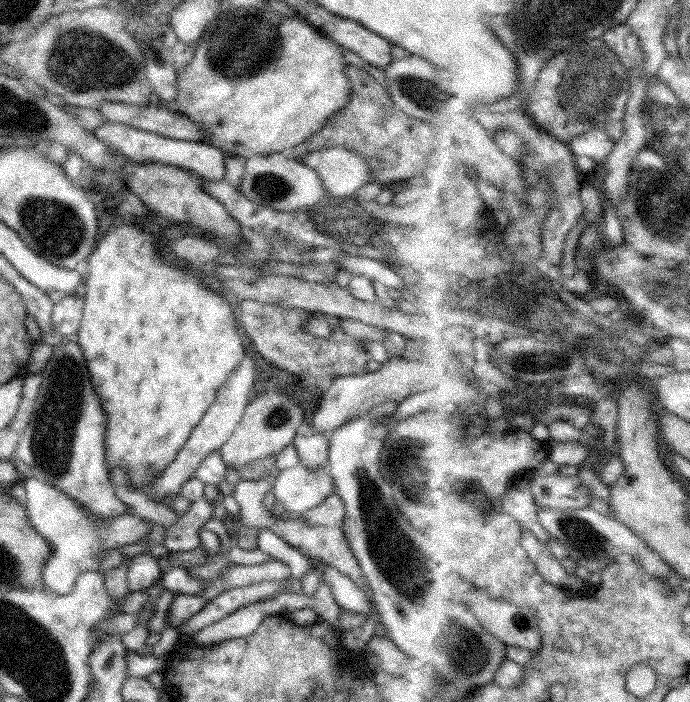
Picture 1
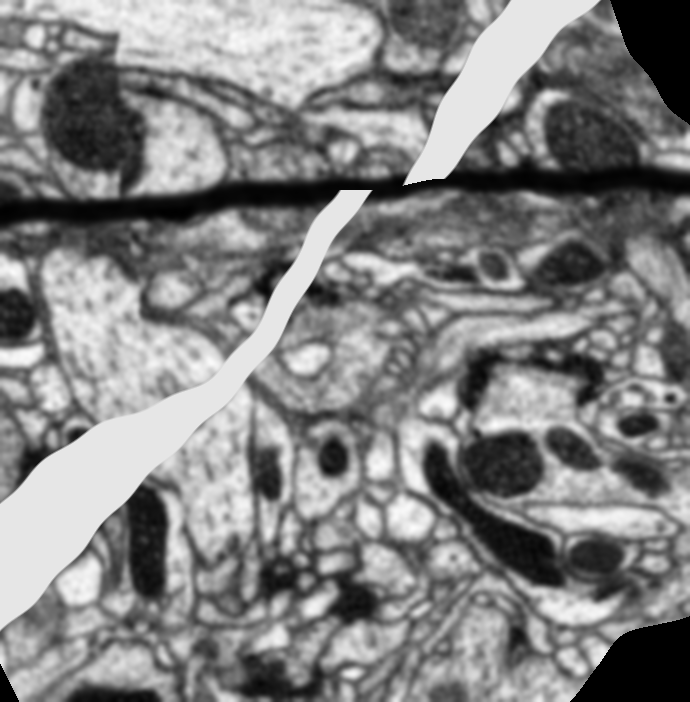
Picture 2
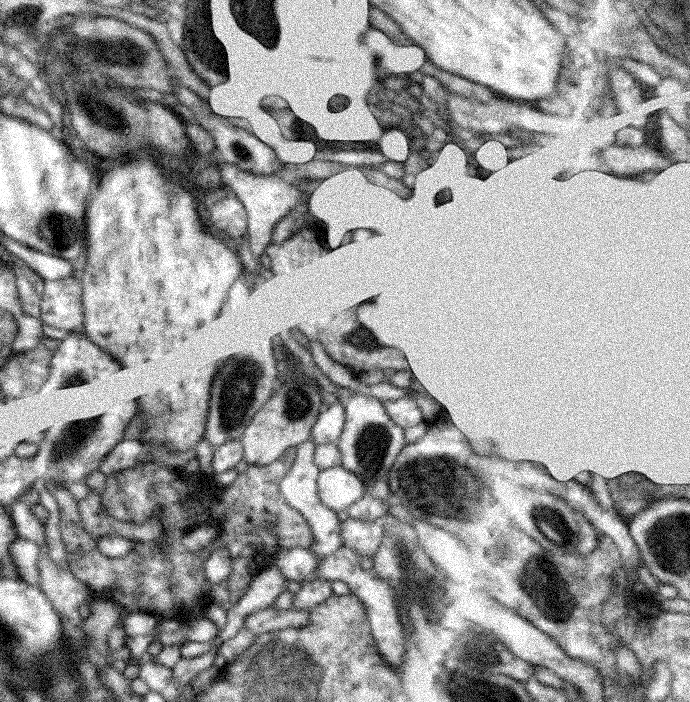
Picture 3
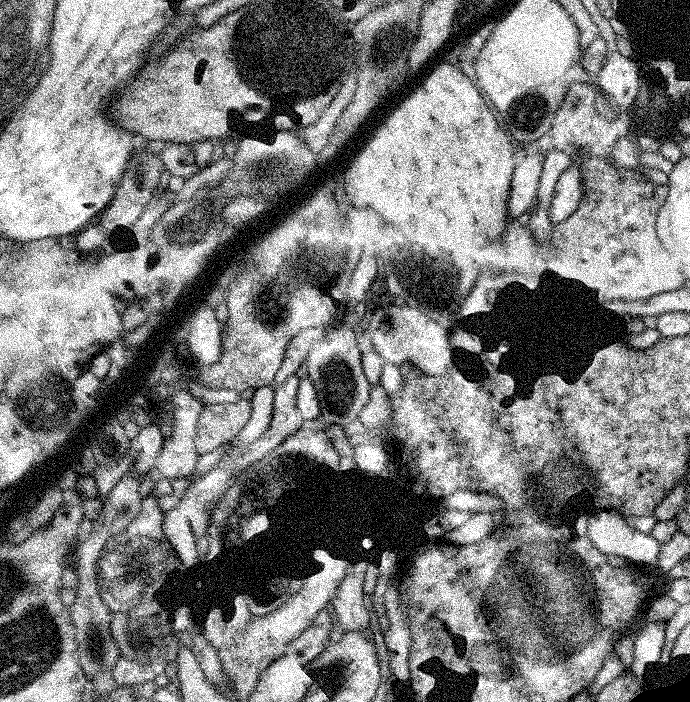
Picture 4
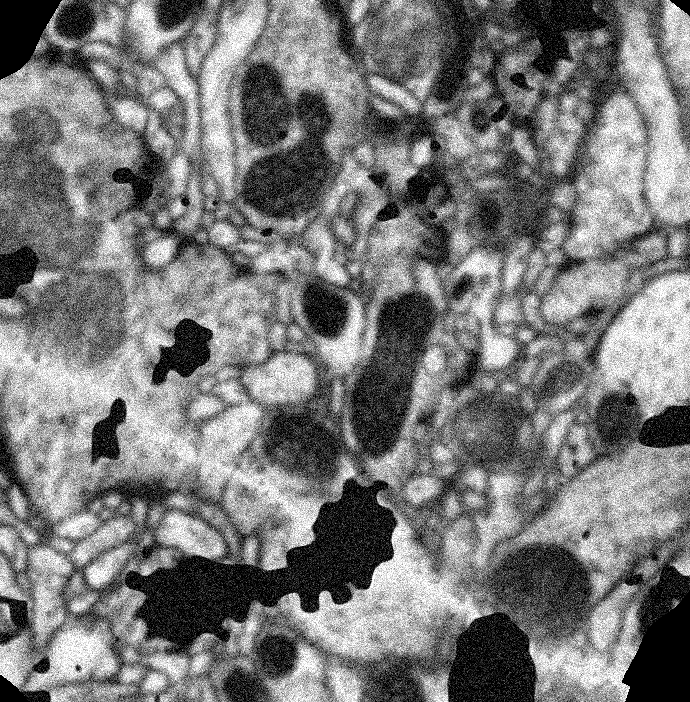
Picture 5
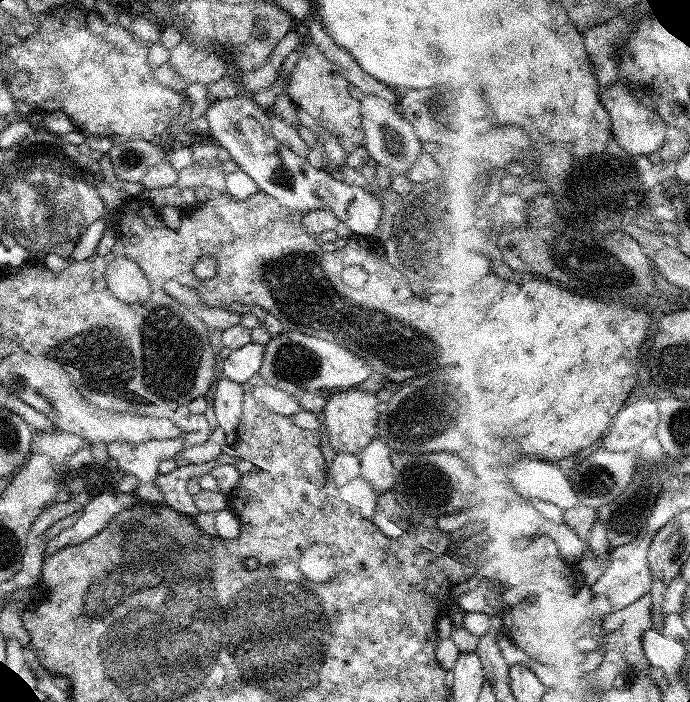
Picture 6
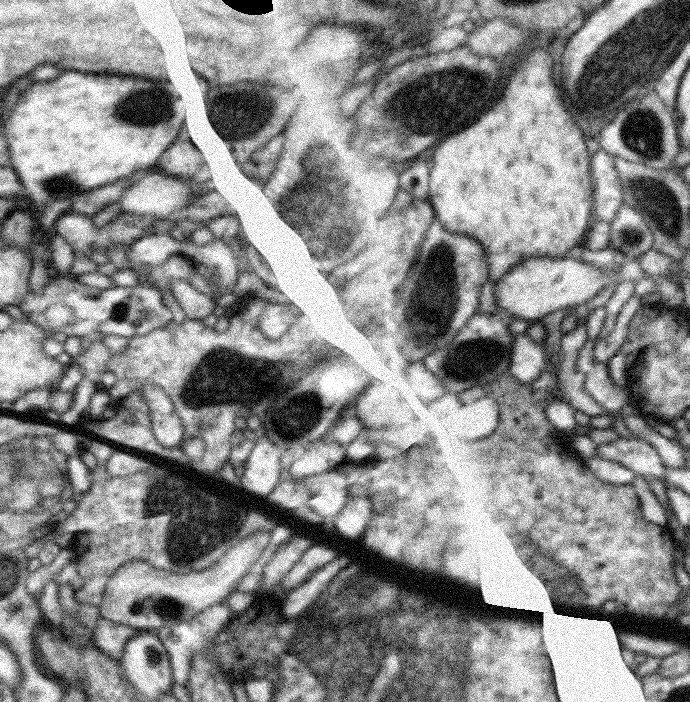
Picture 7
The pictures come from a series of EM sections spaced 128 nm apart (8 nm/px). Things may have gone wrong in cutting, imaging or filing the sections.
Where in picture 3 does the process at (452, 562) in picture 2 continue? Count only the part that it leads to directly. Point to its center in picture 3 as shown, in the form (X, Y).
(366, 536)

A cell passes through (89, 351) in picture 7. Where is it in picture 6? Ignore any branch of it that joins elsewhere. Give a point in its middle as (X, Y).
(207, 174)

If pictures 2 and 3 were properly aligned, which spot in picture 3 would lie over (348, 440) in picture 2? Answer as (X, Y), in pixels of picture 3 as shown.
(311, 413)

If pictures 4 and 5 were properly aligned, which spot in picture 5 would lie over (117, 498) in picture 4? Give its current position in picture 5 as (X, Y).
(458, 97)

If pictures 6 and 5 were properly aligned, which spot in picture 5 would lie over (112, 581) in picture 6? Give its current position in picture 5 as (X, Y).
(65, 138)

